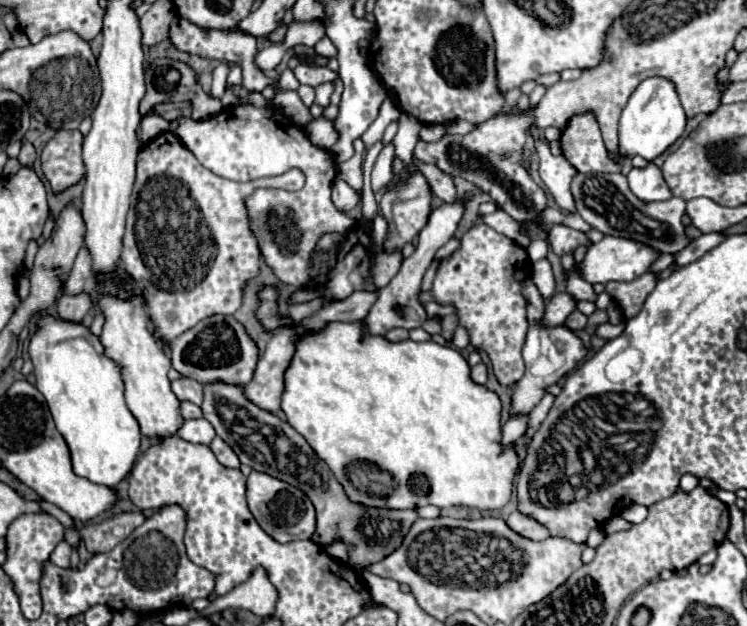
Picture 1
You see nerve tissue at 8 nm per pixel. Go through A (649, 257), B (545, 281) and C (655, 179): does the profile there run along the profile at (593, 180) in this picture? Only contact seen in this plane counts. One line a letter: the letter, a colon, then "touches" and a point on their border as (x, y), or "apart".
A: touches (636, 241)
B: apart
C: touches (640, 198)

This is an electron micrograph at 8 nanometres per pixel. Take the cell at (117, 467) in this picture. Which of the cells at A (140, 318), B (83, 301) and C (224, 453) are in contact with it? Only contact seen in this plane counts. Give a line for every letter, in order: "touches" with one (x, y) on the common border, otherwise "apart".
A: touches (123, 384)
B: touches (70, 319)
C: apart

